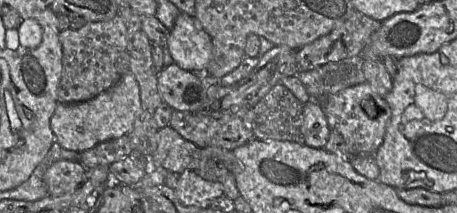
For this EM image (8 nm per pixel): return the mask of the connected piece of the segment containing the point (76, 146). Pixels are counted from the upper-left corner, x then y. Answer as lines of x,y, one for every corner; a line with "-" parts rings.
128,72
117,84
98,96
79,103
58,103
51,117
51,129
56,141
65,149
76,152
127,135
141,111
140,87
135,76

